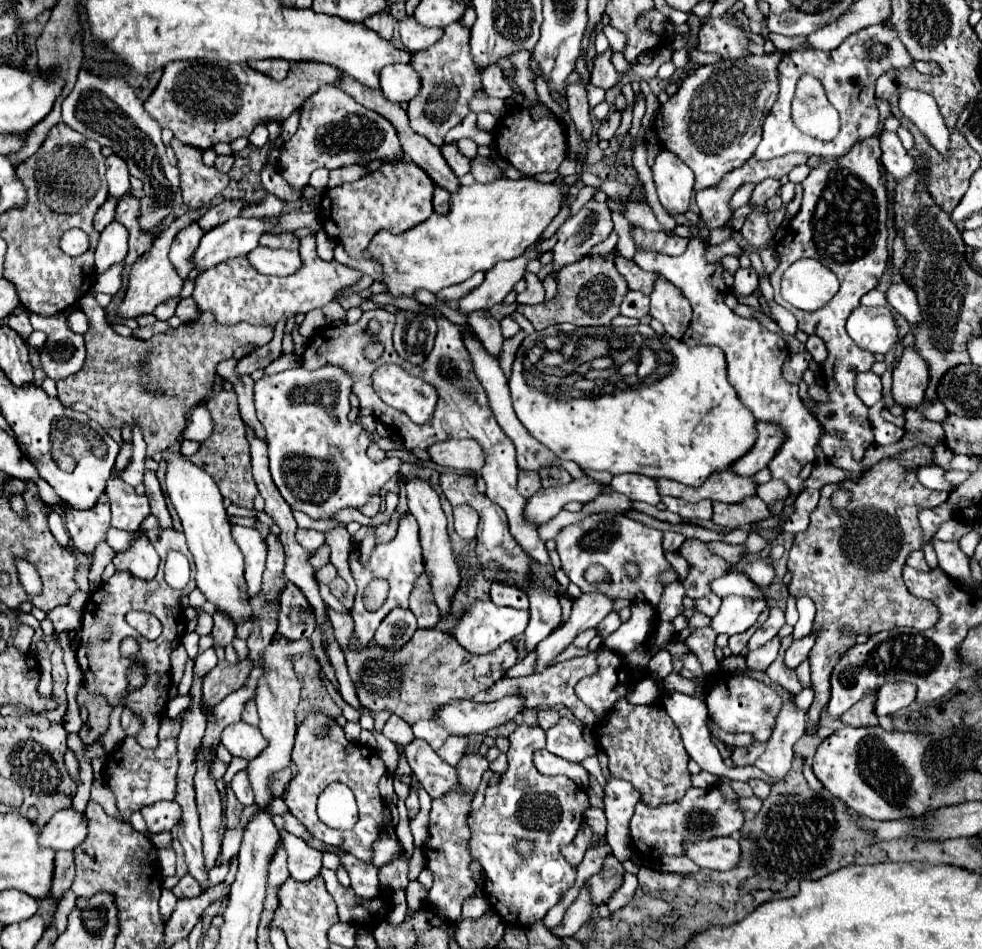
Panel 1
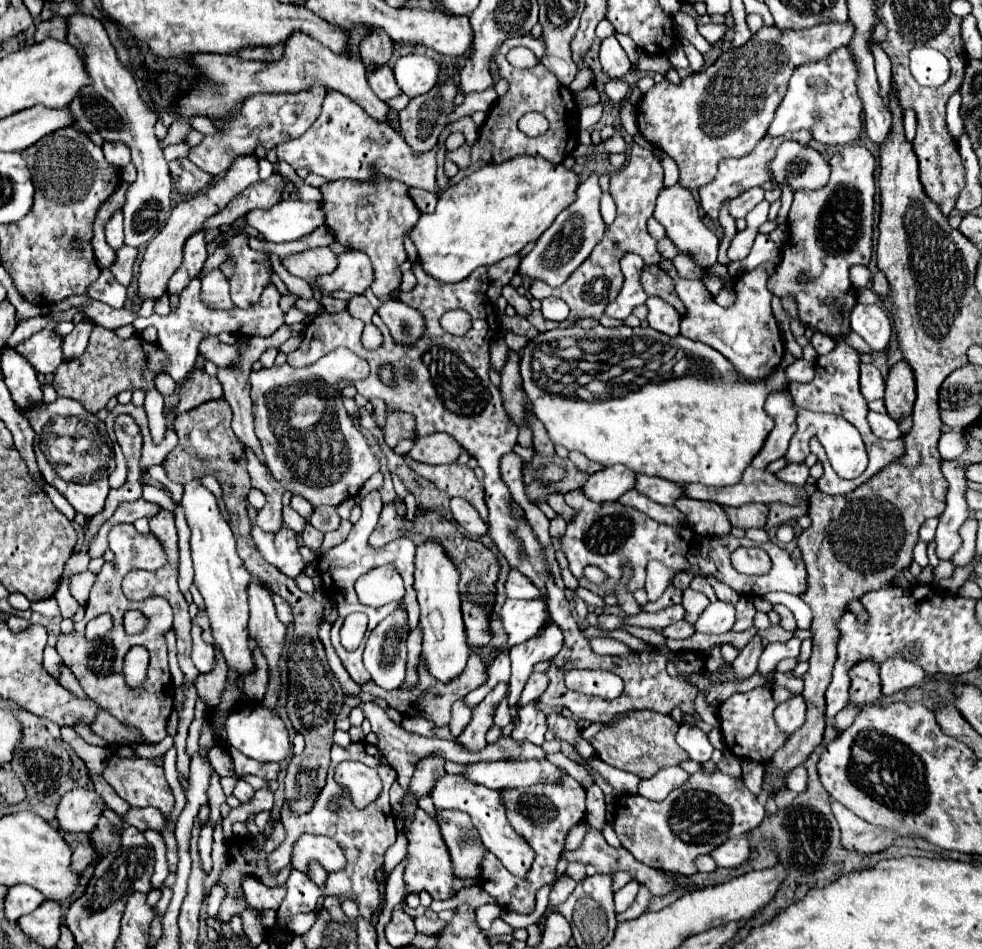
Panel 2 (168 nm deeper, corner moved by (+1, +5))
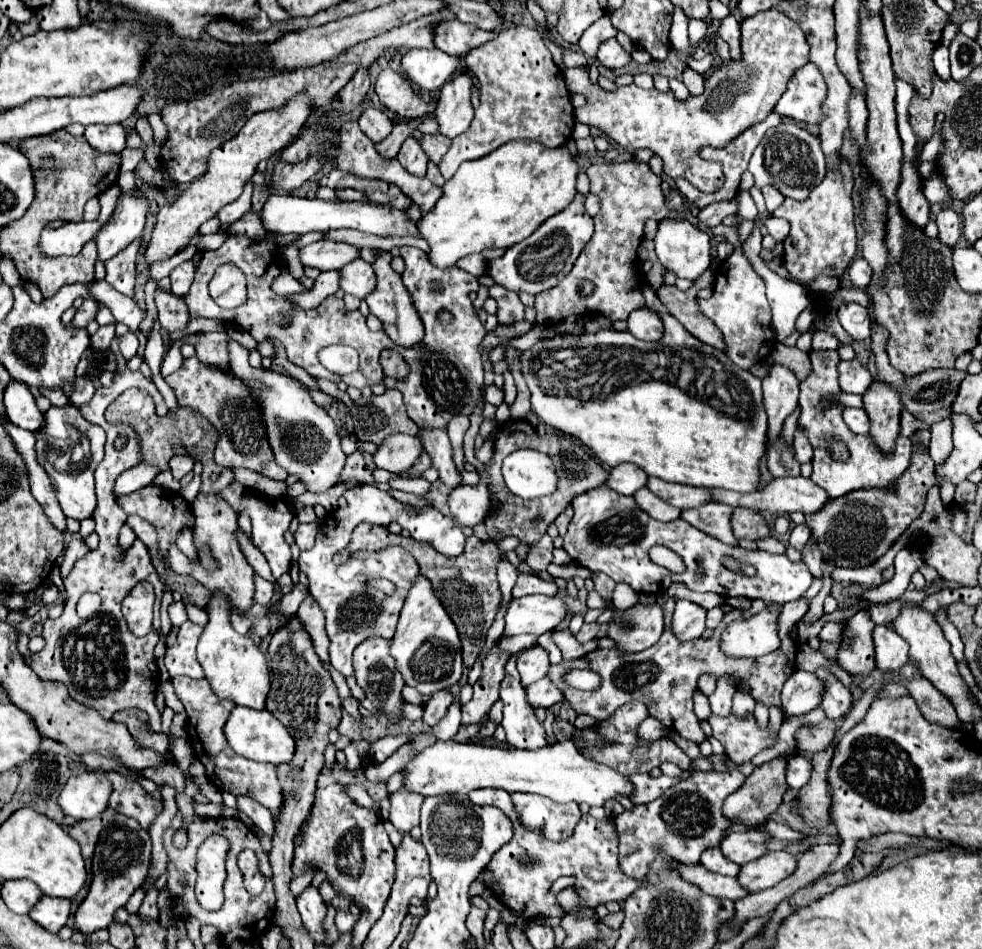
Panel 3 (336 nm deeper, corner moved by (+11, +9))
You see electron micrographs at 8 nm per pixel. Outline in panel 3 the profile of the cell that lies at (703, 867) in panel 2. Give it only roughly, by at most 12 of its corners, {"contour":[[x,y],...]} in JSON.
{"contour":[[719,847],[703,851],[701,861],[705,869],[735,877],[739,865],[725,859]]}

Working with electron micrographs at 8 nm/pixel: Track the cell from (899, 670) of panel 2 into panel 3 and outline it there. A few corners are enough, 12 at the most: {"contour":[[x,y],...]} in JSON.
{"contour":[[875,625],[877,669],[899,671],[909,645],[889,625]]}

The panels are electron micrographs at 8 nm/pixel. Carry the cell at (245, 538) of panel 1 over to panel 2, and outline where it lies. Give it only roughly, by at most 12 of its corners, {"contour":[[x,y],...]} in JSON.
{"contour":[[253,525],[259,555],[293,579],[303,573],[297,534],[282,527],[265,533]]}

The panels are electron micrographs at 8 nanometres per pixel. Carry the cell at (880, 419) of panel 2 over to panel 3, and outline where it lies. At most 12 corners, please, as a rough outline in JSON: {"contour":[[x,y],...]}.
{"contour":[[843,409],[843,419],[853,433],[869,433],[863,409]]}

